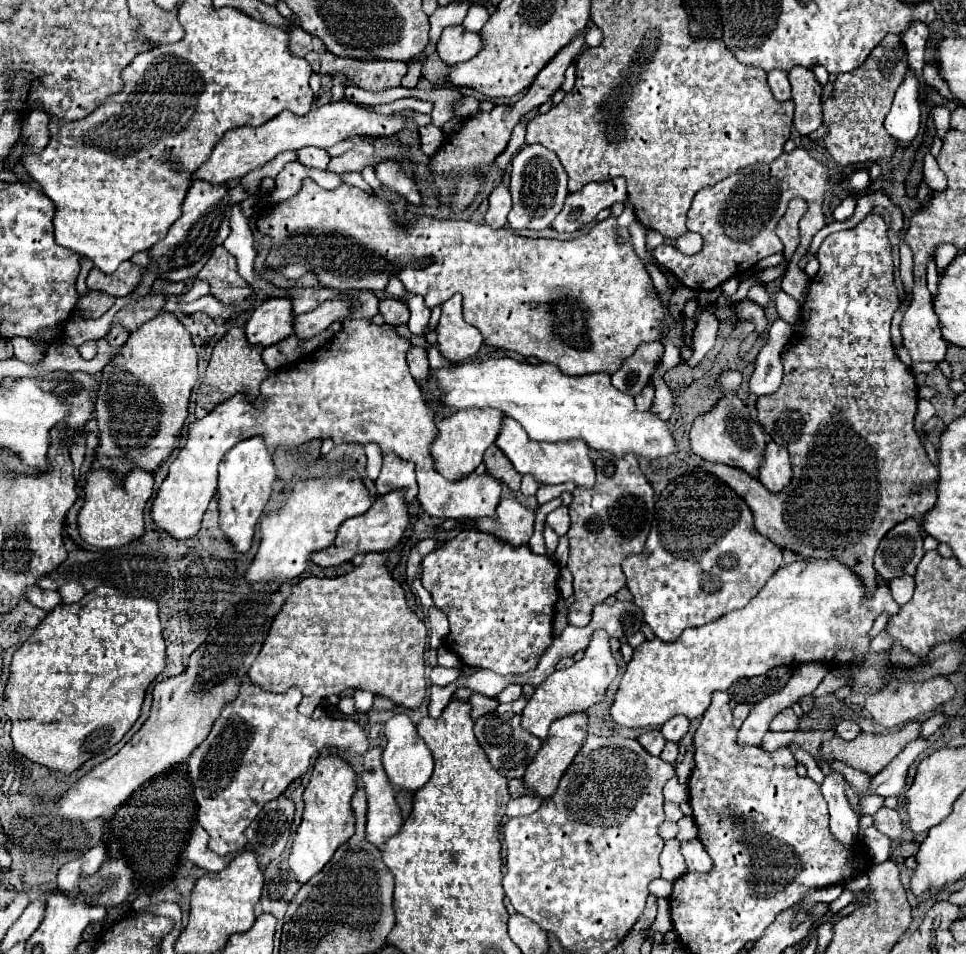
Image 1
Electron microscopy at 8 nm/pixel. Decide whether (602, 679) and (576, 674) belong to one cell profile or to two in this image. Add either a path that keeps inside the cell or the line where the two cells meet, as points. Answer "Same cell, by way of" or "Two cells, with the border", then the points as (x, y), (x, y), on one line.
Same cell, by way of (589, 674)

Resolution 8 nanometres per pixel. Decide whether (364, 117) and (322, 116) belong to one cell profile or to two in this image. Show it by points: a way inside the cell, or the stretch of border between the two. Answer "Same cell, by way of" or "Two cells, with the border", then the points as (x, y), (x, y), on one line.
Same cell, by way of (343, 115)

